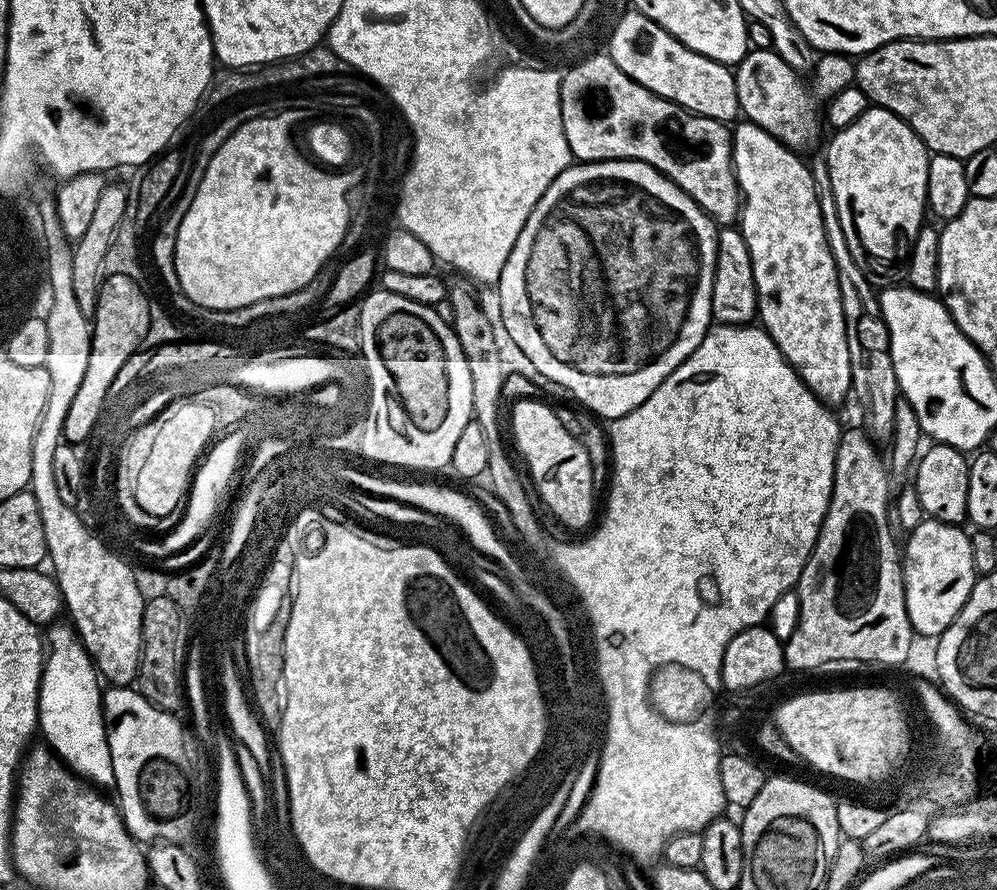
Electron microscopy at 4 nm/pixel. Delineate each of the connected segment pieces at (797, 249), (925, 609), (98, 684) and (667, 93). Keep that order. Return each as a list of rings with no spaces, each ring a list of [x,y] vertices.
[[[751,122],[737,123],[731,129],[732,134],[732,169],[736,175],[736,184],[740,187],[740,215],[738,217],[738,227],[742,238],[746,238],[746,250],[750,250],[750,262],[754,266],[754,286],[756,287],[756,310],[759,323],[765,332],[774,338],[778,350],[787,360],[792,363],[792,369],[799,374],[802,382],[813,394],[829,406],[837,406],[844,399],[849,398],[852,392],[850,353],[847,349],[847,326],[846,318],[843,317],[842,294],[839,293],[838,274],[835,272],[834,258],[831,256],[831,248],[827,245],[826,230],[823,229],[822,212],[819,209],[818,195],[815,193],[814,178],[811,176],[809,165],[803,160],[800,161],[795,151],[789,148],[778,138],[774,138],[762,126]]]
[[[925,518],[917,528],[907,533],[902,544],[902,571],[904,574],[904,597],[906,598],[906,614],[912,623],[913,633],[918,635],[939,636],[948,629],[950,622],[958,618],[958,610],[966,606],[966,598],[970,598],[970,590],[978,575],[974,566],[972,553],[972,537],[958,524],[947,524]]]
[[[53,623],[46,632],[38,732],[41,737],[44,735],[43,743],[77,776],[108,790],[115,785],[116,779],[110,758],[108,728],[104,724],[102,680],[75,628],[60,623]]]
[[[635,10],[624,13],[624,17],[610,29],[608,40],[607,55],[611,56],[612,61],[623,70],[634,82],[646,86],[654,94],[682,106],[687,112],[695,112],[698,116],[714,118],[725,122],[732,122],[741,115],[740,103],[738,102],[738,90],[736,89],[736,77],[733,69],[724,64],[712,61],[702,54],[695,53],[688,49],[676,37],[672,37],[662,26],[651,21],[646,14]]]

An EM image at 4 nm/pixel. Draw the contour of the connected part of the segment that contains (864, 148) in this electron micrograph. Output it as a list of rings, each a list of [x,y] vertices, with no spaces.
[[[869,106],[850,126],[833,131],[832,141],[826,149],[829,164],[830,183],[833,187],[834,202],[837,203],[838,220],[845,234],[846,246],[854,262],[869,277],[884,282],[900,282],[905,279],[908,256],[920,228],[925,227],[926,178],[930,153],[920,141],[918,134],[902,118],[890,110]]]

